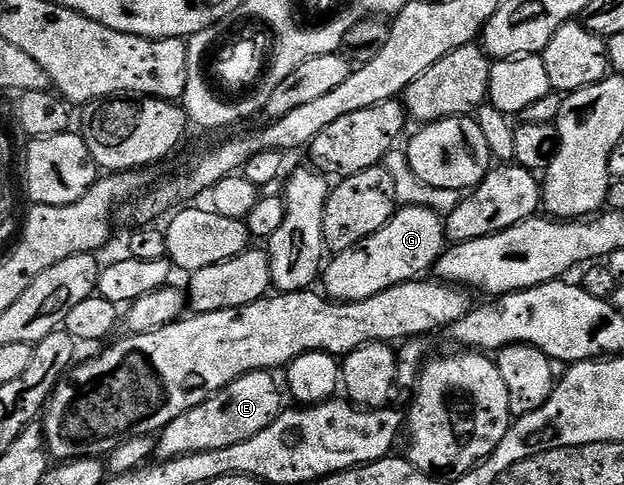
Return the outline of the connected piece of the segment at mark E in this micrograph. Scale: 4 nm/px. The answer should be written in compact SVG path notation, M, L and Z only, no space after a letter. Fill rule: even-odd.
M250 371L244 377L240 377L236 381L232 381L231 383L229 383L229 385L227 385L227 387L217 391L217 393L215 393L212 397L208 397L207 399L205 399L200 405L196 405L192 409L188 409L180 417L176 417L173 421L171 421L170 424L168 424L166 427L162 428L160 434L157 436L157 439L156 439L156 455L157 455L157 458L159 460L175 459L176 457L180 457L181 455L187 455L188 453L204 453L208 449L225 449L225 447L228 446L228 445L240 445L240 441L248 441L248 437L256 437L256 433L260 433L260 429L268 429L268 425L272 425L272 421L276 421L276 417L278 415L281 415L283 410L284 410L284 404L282 404L282 391L283 391L283 388L280 386L280 383L279 383L280 388L278 388L278 383L277 383L276 380L273 379L274 377L275 376L273 374L271 374L271 372L268 372L268 371Z

